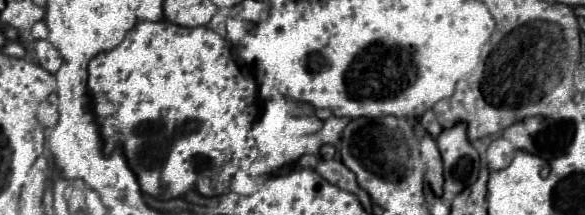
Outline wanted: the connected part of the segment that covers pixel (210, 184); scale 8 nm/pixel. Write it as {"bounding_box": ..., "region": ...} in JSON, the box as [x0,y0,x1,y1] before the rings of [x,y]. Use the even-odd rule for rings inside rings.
{"bounding_box":[89,20,281,198],"region":[[[169,20],[139,22],[127,32],[125,40],[117,48],[101,52],[89,62],[89,110],[99,128],[103,154],[109,156],[119,148],[145,194],[165,198],[167,184],[179,184],[177,196],[185,196],[189,190],[195,190],[201,196],[215,198],[227,194],[235,172],[247,170],[259,156],[259,148],[251,136],[251,126],[259,112],[257,88],[258,94],[263,91],[281,92],[241,56],[241,48],[253,30],[255,27],[241,31],[241,38],[233,42],[205,26],[183,28]]]}

